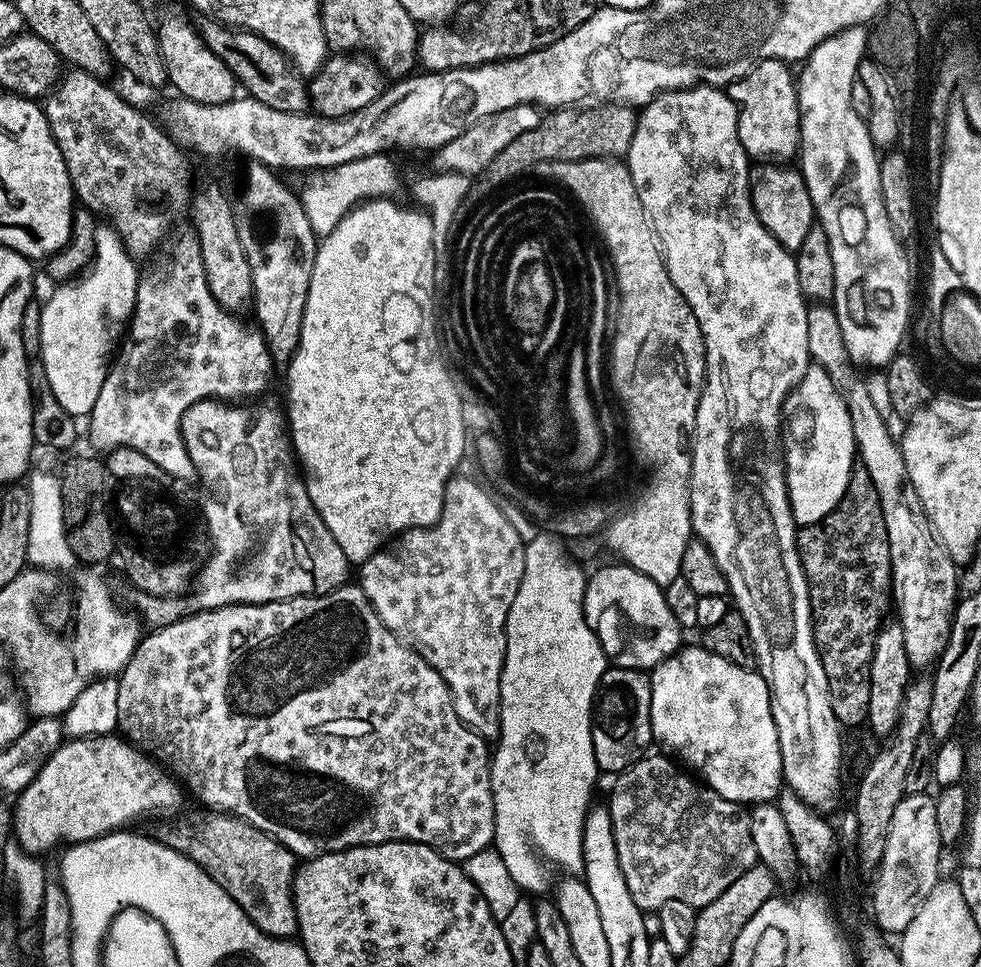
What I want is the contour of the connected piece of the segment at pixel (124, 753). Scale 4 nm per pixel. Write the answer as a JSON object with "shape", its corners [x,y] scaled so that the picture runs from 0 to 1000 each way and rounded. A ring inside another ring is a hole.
{"shape":[[[90,759],[87,765],[73,765],[62,768],[61,774],[42,792],[41,798],[35,806],[25,813],[14,831],[14,865],[19,874],[30,883],[41,883],[39,881],[49,881],[57,872],[62,869],[65,875],[77,875],[83,871],[93,871],[99,865],[111,863],[115,858],[122,858],[127,855],[129,848],[135,848],[138,844],[143,844],[146,840],[151,840],[154,836],[175,836],[183,827],[185,812],[164,791],[160,790],[154,782],[140,776],[129,765],[118,759]]]}

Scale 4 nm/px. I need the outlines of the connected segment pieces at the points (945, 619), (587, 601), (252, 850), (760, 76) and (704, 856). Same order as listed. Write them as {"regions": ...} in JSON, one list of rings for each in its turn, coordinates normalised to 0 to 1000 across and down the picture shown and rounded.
{"regions":[[[[840,312],[825,313],[822,345],[825,369],[842,383],[848,397],[860,413],[860,419],[864,421],[876,479],[883,486],[883,490],[887,490],[891,507],[895,507],[899,536],[903,540],[903,556],[907,565],[911,629],[912,632],[913,629],[917,632],[915,644],[924,660],[926,686],[931,692],[942,691],[945,687],[946,690],[953,688],[966,663],[970,634],[977,624],[976,584],[971,583],[958,559],[954,557],[950,541],[947,540],[936,515],[936,507],[932,507],[932,498],[928,498],[928,490],[924,490],[924,478],[919,474],[914,452],[905,448],[905,438],[901,435],[902,427],[897,426],[895,420],[891,420],[891,415],[887,413],[884,392],[873,386],[876,385],[874,377],[864,369],[851,317]]],[[[635,581],[620,583],[617,587],[612,587],[608,593],[598,597],[595,605],[595,638],[597,639],[601,651],[610,660],[614,668],[616,677],[629,691],[651,691],[653,693],[664,693],[669,688],[681,681],[682,678],[689,677],[694,669],[693,658],[695,650],[693,645],[683,635],[683,627],[679,627],[677,609],[672,608],[659,594],[646,589],[643,585]]],[[[223,838],[196,840],[180,852],[167,852],[161,869],[164,873],[192,885],[253,946],[255,953],[272,968],[298,970],[303,967],[302,938],[298,936],[298,908],[304,887],[273,860],[252,852],[244,844]]],[[[778,62],[761,79],[741,88],[740,94],[750,108],[752,143],[767,163],[803,168],[815,152],[815,104],[813,87],[804,67],[798,62]]],[[[657,781],[627,804],[624,824],[618,835],[624,847],[626,873],[630,879],[630,896],[638,908],[642,929],[653,941],[672,941],[679,933],[699,933],[713,941],[747,912],[756,908],[760,900],[772,893],[769,862],[765,862],[765,846],[755,832],[736,825],[713,806],[700,802],[696,793],[688,794],[680,781]]]]}

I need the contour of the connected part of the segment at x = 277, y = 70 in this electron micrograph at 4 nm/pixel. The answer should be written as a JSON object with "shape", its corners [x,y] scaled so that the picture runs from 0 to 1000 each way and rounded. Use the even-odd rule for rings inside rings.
{"shape":[[[205,16],[202,32],[209,48],[222,56],[226,64],[241,78],[241,86],[256,102],[275,110],[275,114],[310,116],[315,111],[311,80],[298,69],[295,61],[271,39],[252,31],[242,31],[223,21]]]}

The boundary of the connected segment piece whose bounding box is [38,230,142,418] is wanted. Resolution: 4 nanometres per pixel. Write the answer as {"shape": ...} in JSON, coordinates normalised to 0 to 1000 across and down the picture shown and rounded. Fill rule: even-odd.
{"shape":[[[110,238],[107,244],[105,241],[101,245],[98,267],[93,276],[81,287],[62,293],[58,297],[61,299],[49,311],[44,311],[43,358],[39,372],[51,395],[51,403],[55,403],[55,412],[59,412],[64,422],[71,424],[71,428],[75,431],[89,431],[96,424],[96,416],[100,416],[104,395],[110,389],[111,369],[119,363],[135,330],[135,322],[139,315],[139,301],[145,289],[144,282],[139,282],[138,272],[140,273],[140,270],[128,260],[122,245],[117,239]]]}

